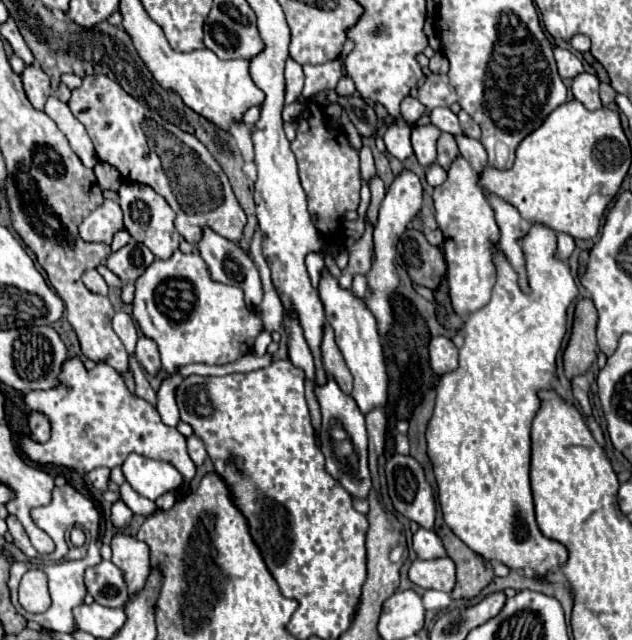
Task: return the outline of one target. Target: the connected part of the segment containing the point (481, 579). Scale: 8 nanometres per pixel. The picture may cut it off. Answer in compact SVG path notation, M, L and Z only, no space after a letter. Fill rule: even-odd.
M437 512L437 520L433 526L435 534L443 540L443 546L447 548L447 556L457 566L457 584L451 592L453 598L473 598L477 596L493 578L493 566L489 560L475 554L471 548L467 548L443 522L441 512Z

